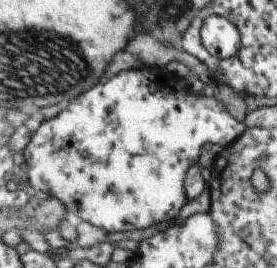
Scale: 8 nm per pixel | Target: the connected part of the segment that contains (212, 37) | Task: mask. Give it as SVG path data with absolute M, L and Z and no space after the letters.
M224 16L206 20L202 35L203 42L216 57L232 57L243 46L243 34L239 26Z

